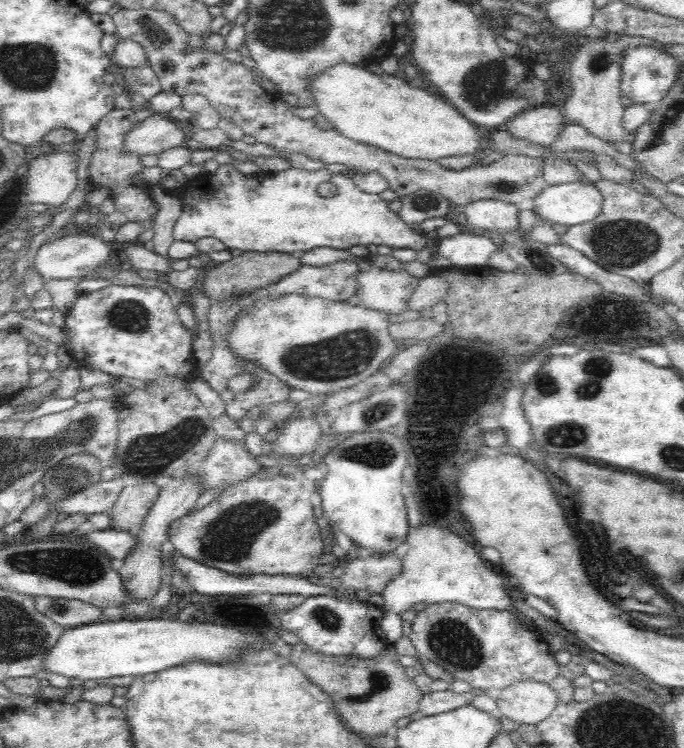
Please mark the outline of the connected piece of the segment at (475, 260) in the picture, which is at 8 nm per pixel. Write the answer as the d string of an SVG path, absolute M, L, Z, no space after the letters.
M470 233L440 239L438 248L441 263L467 269L487 267L490 255L497 250L490 237Z

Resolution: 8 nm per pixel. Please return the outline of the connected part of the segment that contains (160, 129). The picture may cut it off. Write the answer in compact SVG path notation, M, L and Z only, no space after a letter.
M152 114L126 134L122 142L122 153L139 157L157 155L185 145L187 139L184 129L178 128L168 115Z

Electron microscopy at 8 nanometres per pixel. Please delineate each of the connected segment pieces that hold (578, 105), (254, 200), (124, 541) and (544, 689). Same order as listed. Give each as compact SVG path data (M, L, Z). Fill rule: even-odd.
M612 38L608 42L599 39L582 40L575 47L570 59L571 82L568 98L562 104L561 111L568 123L582 125L588 133L600 140L612 144L628 142L633 144L634 135L622 126L624 106L620 101L620 60L622 49L614 47Z
M230 163L220 165L214 172L204 172L199 178L188 180L185 184L188 194L180 198L183 212L174 227L174 239L180 242L196 243L202 238L219 240L226 250L238 249L244 253L289 253L304 254L313 249L329 247L337 250L349 250L352 246L368 245L396 248L426 248L425 238L415 227L407 225L399 214L389 210L389 204L379 195L366 194L359 190L346 174L333 175L328 170L308 172L289 167L278 173L263 173L256 176L244 176ZM332 184L337 190L334 196L322 197L318 186Z
M112 528L96 529L88 534L84 534L90 544L94 544L97 549L108 554L112 558L126 558L126 554L134 548L136 536L126 531L115 531Z
M520 682L508 686L497 697L500 715L518 725L536 726L557 708L557 691L542 682Z

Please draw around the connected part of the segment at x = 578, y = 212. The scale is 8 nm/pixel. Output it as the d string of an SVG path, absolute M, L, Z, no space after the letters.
M580 181L547 186L533 203L531 210L539 220L570 228L594 220L600 214L603 197L598 188Z

